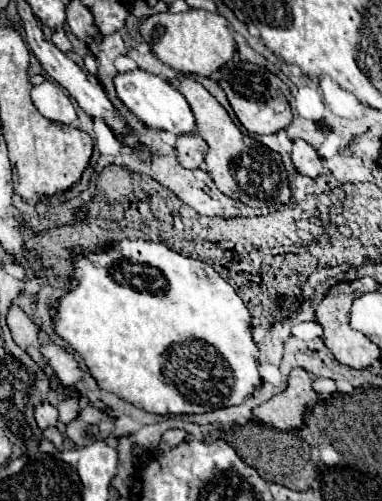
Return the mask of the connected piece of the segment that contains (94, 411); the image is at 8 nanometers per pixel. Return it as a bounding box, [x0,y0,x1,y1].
[65,403,115,447]

